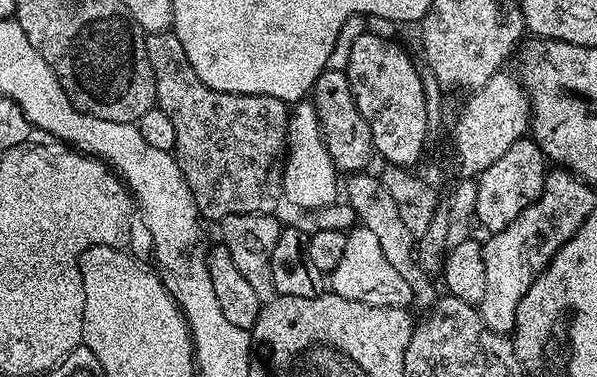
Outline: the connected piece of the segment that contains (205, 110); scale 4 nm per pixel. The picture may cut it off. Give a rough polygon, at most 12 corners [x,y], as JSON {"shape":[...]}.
{"shape":[[174,31],[145,54],[204,221],[272,215],[288,101],[213,90]]}

